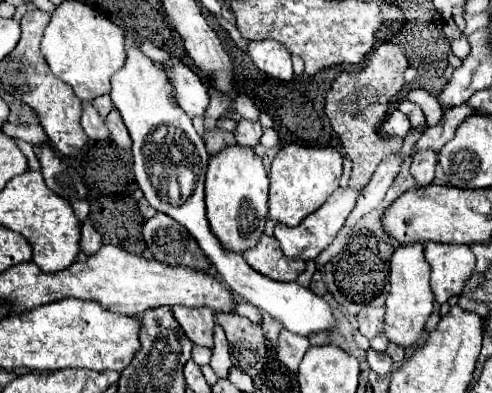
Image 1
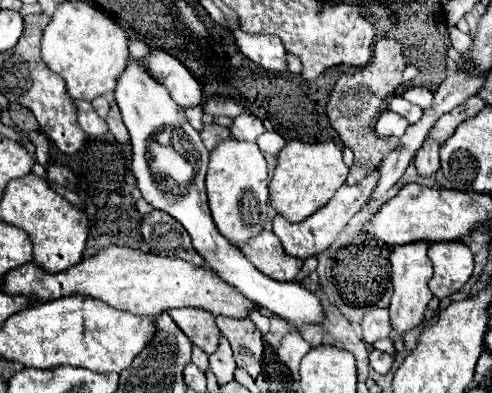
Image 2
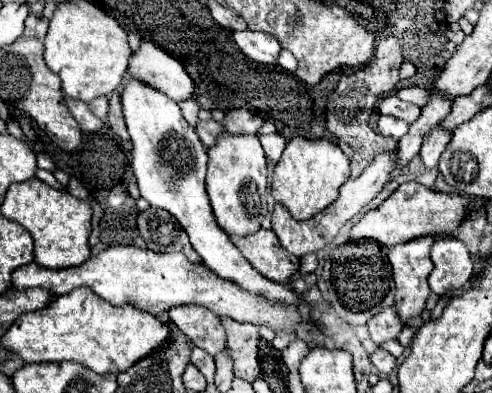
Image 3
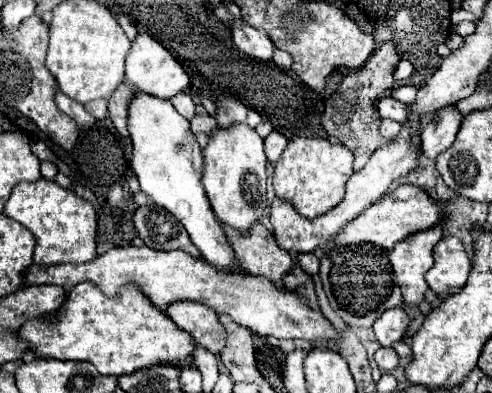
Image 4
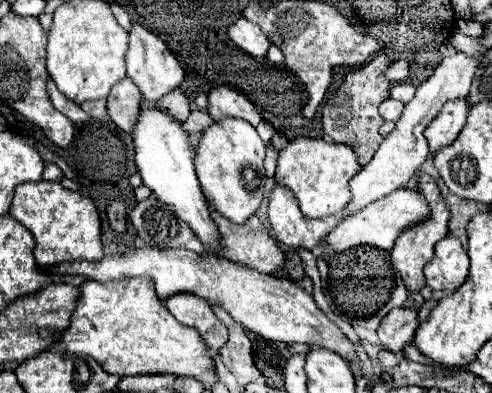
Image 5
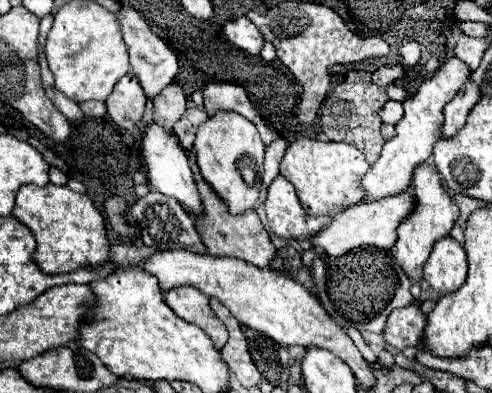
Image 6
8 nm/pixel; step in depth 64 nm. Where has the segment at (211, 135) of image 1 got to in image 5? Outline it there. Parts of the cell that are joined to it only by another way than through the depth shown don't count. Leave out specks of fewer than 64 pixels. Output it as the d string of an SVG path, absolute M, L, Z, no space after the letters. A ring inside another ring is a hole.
M194 110L194 112L190 114L190 118L184 122L184 128L190 132L190 140L192 140L194 146L198 146L198 142L200 142L200 138L202 138L202 132L204 132L206 128L210 128L212 124L214 124L214 120L212 120L210 114L204 112L204 110Z

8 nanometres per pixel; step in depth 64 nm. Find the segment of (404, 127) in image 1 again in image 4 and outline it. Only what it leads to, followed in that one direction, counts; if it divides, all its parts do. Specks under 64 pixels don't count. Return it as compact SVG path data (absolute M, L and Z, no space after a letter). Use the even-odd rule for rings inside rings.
M382 120L380 122L380 134L384 136L384 138L396 138L398 134L402 132L402 124L400 122L394 122L394 120Z

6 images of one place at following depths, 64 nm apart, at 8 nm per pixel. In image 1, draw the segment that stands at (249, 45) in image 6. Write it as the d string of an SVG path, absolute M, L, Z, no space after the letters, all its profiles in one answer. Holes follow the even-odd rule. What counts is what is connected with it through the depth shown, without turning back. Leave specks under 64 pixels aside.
M276 40L250 42L248 56L270 78L280 80L280 82L292 82L294 80L292 56L280 42L276 42Z

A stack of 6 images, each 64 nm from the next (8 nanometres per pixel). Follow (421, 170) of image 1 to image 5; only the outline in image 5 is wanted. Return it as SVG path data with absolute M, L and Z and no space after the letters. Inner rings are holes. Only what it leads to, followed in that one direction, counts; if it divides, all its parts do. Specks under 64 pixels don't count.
M464 98L444 104L440 114L424 130L430 154L436 154L440 148L444 148L456 140L456 136L460 134L464 122L466 122L466 114L468 114L468 106L464 104Z

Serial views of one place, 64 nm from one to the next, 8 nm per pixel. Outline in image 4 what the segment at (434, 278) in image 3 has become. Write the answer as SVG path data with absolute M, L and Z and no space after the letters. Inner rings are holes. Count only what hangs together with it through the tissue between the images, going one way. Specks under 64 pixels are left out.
M444 236L434 246L434 266L426 272L426 282L436 294L454 294L464 288L472 262L454 236Z

